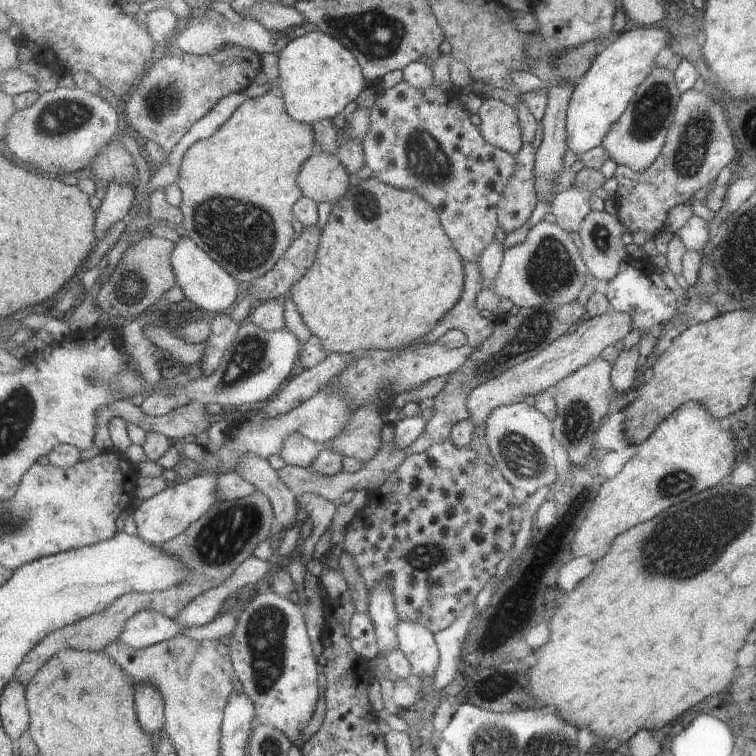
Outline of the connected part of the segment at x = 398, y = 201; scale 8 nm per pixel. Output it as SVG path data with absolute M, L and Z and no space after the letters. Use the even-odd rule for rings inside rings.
M372 176L350 188L347 196L334 205L323 229L317 260L315 260L313 268L308 270L307 274L293 286L289 298L292 299L311 335L317 336L321 340L322 347L325 348L327 354L353 354L371 349L394 350L412 345L417 340L421 340L423 336L427 336L429 332L433 332L440 320L443 320L453 310L453 307L460 303L465 288L464 266L463 258L443 228L440 213L436 211L436 208L433 208L432 204L429 204L428 200L419 196L417 192L395 188L393 185L385 184L384 181Z

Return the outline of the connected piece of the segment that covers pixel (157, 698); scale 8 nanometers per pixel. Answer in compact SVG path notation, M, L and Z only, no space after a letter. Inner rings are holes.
M138 684L136 690L136 709L145 732L152 734L165 732L166 714L163 694L152 684Z

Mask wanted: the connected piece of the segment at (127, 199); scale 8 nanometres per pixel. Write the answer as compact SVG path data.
M111 182L111 184L108 184L101 206L96 211L97 239L105 238L105 234L108 234L107 232L119 220L127 221L127 212L129 212L133 204L133 198L135 198L135 186L135 184L123 186L123 182Z

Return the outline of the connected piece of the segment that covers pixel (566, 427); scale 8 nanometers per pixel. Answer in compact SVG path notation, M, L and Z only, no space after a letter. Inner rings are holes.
M599 356L589 366L581 368L575 374L561 380L552 390L558 404L558 415L554 420L554 435L558 444L567 451L569 461L576 467L589 457L600 454L595 444L596 434L611 406L609 400L612 397L612 372L613 364L609 364L607 360L603 360Z

